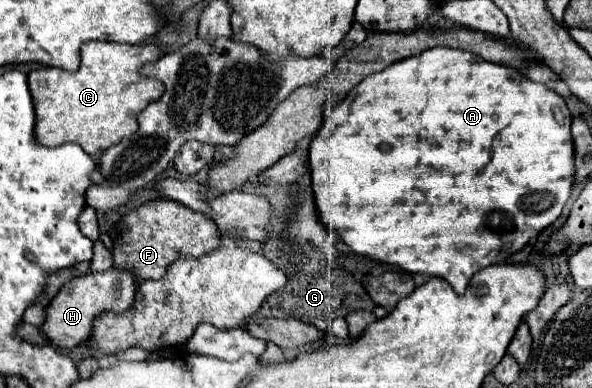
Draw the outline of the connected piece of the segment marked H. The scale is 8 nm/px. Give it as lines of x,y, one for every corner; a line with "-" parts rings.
115,267
103,271
103,273
87,273
83,277
71,279
59,293
53,297
53,301
45,307
45,321
41,325
43,335
47,341
59,349
73,349
79,343
85,343
93,329
93,319
103,313
121,313
127,311
133,303
137,285
129,271
119,271

